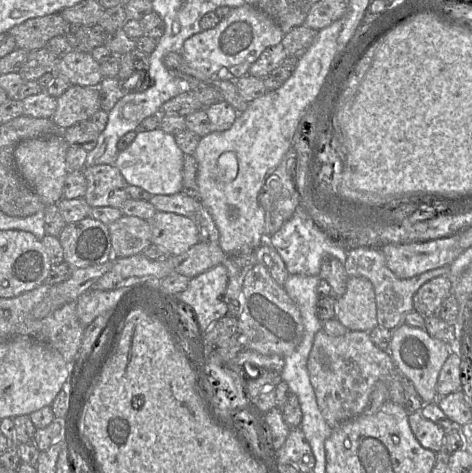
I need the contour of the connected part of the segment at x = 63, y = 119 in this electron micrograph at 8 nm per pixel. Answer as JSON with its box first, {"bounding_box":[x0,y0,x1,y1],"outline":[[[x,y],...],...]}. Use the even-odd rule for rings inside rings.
{"bounding_box":[51,85,100,129],"outline":[[[70,85],[57,98],[57,107],[51,120],[59,129],[66,128],[90,117],[100,109],[100,95],[97,87]]]}

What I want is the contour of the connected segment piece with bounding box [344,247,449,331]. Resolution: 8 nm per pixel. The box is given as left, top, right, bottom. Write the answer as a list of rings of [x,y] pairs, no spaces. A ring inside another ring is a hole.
[[[360,247],[349,251],[344,268],[348,277],[363,277],[372,283],[378,325],[391,331],[404,323],[405,315],[414,310],[413,296],[423,284],[435,277],[448,277],[449,275],[448,265],[429,270],[412,278],[399,278],[387,267],[385,255],[380,248],[376,247]]]

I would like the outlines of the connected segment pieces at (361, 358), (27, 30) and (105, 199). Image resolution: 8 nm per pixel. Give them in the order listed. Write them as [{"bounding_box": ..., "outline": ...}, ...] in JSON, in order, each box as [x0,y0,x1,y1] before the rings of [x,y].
[{"bounding_box":[307,330,404,428],"outline":[[[319,330],[308,356],[307,370],[318,407],[331,428],[362,414],[376,382],[385,382],[389,401],[404,407],[402,375],[391,355],[377,348],[367,332],[347,331],[343,336],[330,336]]]},{"bounding_box":[8,13,69,52],"outline":[[[52,13],[29,18],[8,32],[14,37],[17,48],[30,52],[45,47],[55,36],[66,36],[69,25],[61,13]]]},{"bounding_box":[83,164,129,208],"outline":[[[99,164],[83,168],[87,188],[84,199],[91,207],[121,208],[129,198],[128,183],[115,165]]]}]

